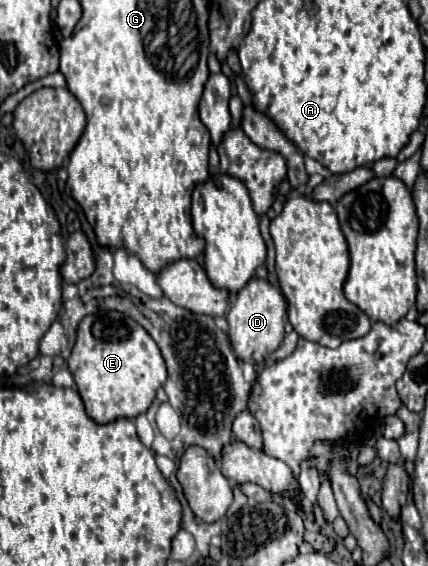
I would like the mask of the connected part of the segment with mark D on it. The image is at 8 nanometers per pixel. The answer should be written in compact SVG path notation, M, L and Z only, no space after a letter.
M252 278L236 296L228 312L230 342L236 352L246 362L262 362L270 352L274 352L284 338L284 320L288 314L288 302L282 290L268 278Z

